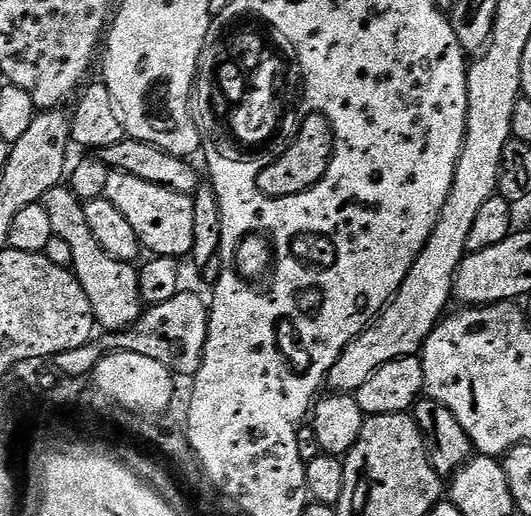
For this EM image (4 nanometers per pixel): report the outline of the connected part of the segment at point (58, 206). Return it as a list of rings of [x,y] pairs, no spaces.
[[[58,186],[50,190],[44,201],[47,214],[51,214],[53,235],[63,238],[71,246],[72,271],[83,286],[93,307],[93,319],[110,333],[116,334],[130,328],[140,319],[143,311],[141,298],[141,273],[130,261],[116,260],[103,250],[85,217],[85,205],[77,199],[72,187]]]

